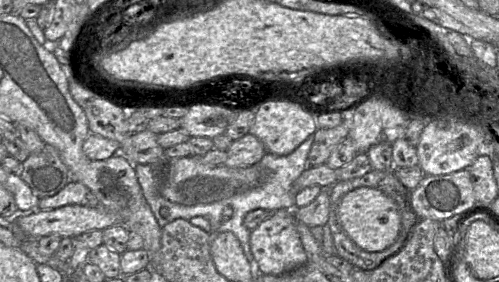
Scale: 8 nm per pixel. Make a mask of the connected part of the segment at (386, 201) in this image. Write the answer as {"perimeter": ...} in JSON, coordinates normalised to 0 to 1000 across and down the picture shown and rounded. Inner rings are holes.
{"perimeter":[[[719,663],[697,681],[681,716],[677,762],[699,844],[737,894],[762,894],[784,872],[804,812],[796,727],[758,667]]]}

